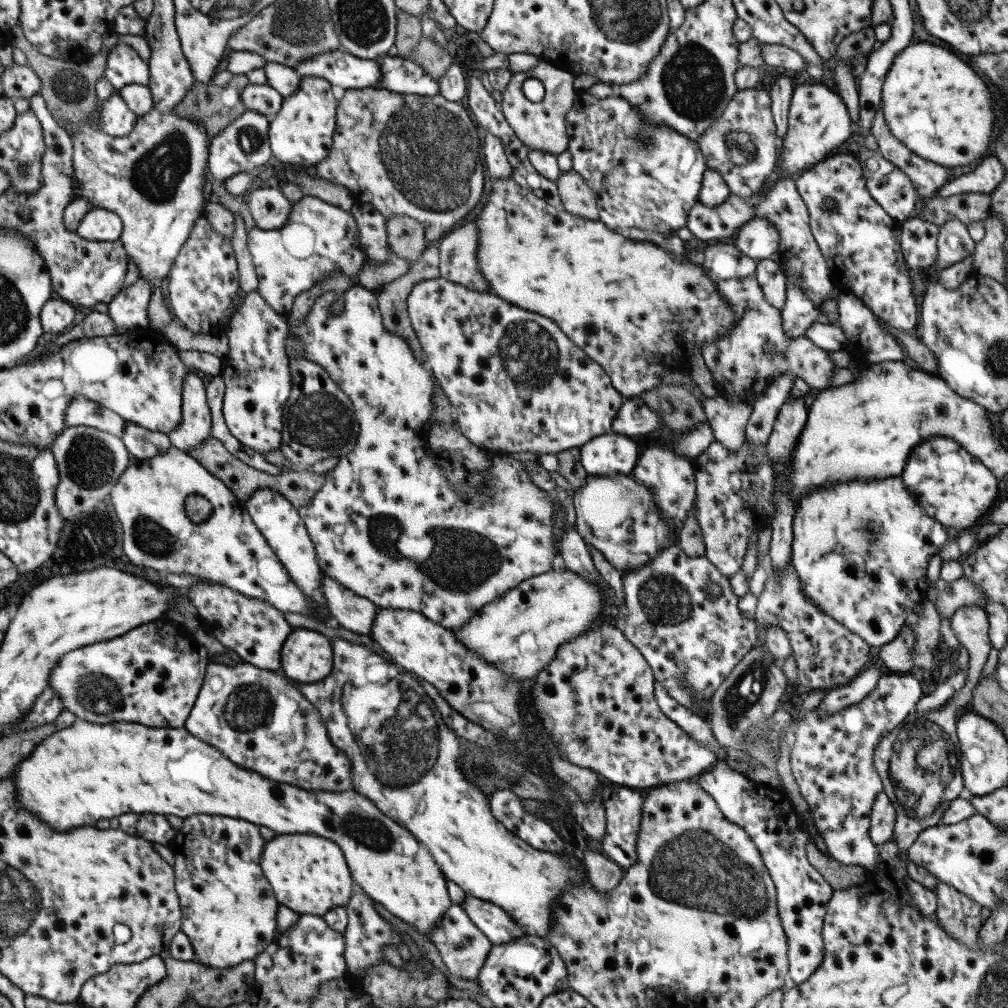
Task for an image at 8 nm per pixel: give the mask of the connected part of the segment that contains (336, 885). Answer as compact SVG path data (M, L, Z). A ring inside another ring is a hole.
M309 833L275 834L259 854L259 867L275 896L275 901L299 915L323 917L331 908L344 906L352 893L350 878L341 850L331 840Z

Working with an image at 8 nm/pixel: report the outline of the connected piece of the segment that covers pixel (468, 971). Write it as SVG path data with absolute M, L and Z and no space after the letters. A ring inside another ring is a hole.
M451 904L443 916L435 922L435 926L431 928L431 932L427 934L427 937L438 950L439 956L450 974L462 980L476 983L479 968L483 966L483 962L487 958L487 952L491 950L493 944L471 923L471 920L469 920L459 905Z

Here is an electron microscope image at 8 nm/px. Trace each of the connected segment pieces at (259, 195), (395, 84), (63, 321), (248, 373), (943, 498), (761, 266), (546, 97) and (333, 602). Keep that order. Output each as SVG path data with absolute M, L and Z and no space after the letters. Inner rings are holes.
M259 188L250 192L246 205L260 229L281 228L291 212L291 202L275 188Z
M382 54L376 56L374 60L381 72L377 81L378 88L385 88L387 92L397 94L439 95L439 87L435 80L429 74L423 73L419 64L415 64L409 58Z
M50 298L43 303L39 311L39 320L43 332L57 334L68 329L75 318L75 306L63 299Z
M255 290L247 292L225 328L227 353L219 359L220 372L217 375L224 383L221 405L224 424L233 438L259 454L277 449L282 438L282 408L291 393L289 357L285 353L285 348L289 347L286 317L277 314Z
M931 436L929 440L917 443L907 455L907 462L903 465L903 471L899 475L903 486L917 500L917 505L922 512L933 520L941 523L951 532L959 534L962 531L974 530L983 523L983 517L987 515L992 506L995 506L999 497L998 480L979 459L969 454L959 443L945 436Z
M772 259L756 261L755 278L765 300L781 310L785 300L786 278L781 267Z
M539 62L533 68L511 73L504 90L502 100L497 104L499 110L515 136L529 148L539 152L549 152L553 157L565 151L568 136L565 132L565 115L574 103L575 92L572 80L574 75L565 70L555 68L552 64ZM527 78L537 78L544 88L543 98L538 102L529 101L521 91L521 83Z
M327 575L321 578L321 591L329 614L337 626L342 626L357 635L369 636L378 606L347 590Z

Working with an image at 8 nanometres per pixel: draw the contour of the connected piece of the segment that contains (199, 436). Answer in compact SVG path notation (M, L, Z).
M194 372L185 374L181 388L181 420L179 425L169 434L170 446L187 452L191 447L199 447L199 443L209 438L210 412L206 402L203 380Z

